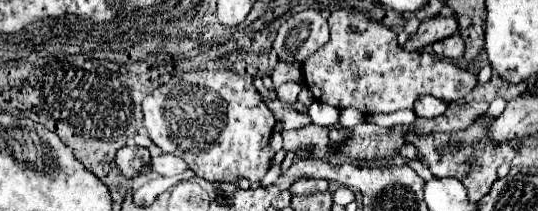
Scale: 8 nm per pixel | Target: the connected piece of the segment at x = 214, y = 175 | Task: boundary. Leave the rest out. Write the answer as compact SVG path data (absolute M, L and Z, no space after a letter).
M229 69L223 71L185 71L175 73L167 83L157 87L143 99L143 123L149 131L151 141L163 151L183 157L187 167L197 173L197 177L209 181L233 183L237 177L247 177L251 183L259 183L267 173L267 163L275 155L269 145L275 115L261 101L259 91L253 87L249 75L239 75Z

